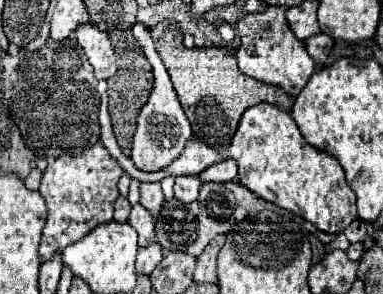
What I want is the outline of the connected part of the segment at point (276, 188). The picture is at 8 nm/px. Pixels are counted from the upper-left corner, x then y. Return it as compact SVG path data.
M262 102L248 108L240 118L230 146L220 150L202 146L200 140L192 138L182 150L180 158L156 174L162 174L162 178L200 174L208 166L222 160L234 160L238 164L238 180L244 182L250 192L258 194L266 202L294 212L296 216L302 216L322 232L344 232L350 222L356 220L356 196L348 186L338 160L326 152L314 150L302 138L294 118L278 106Z

